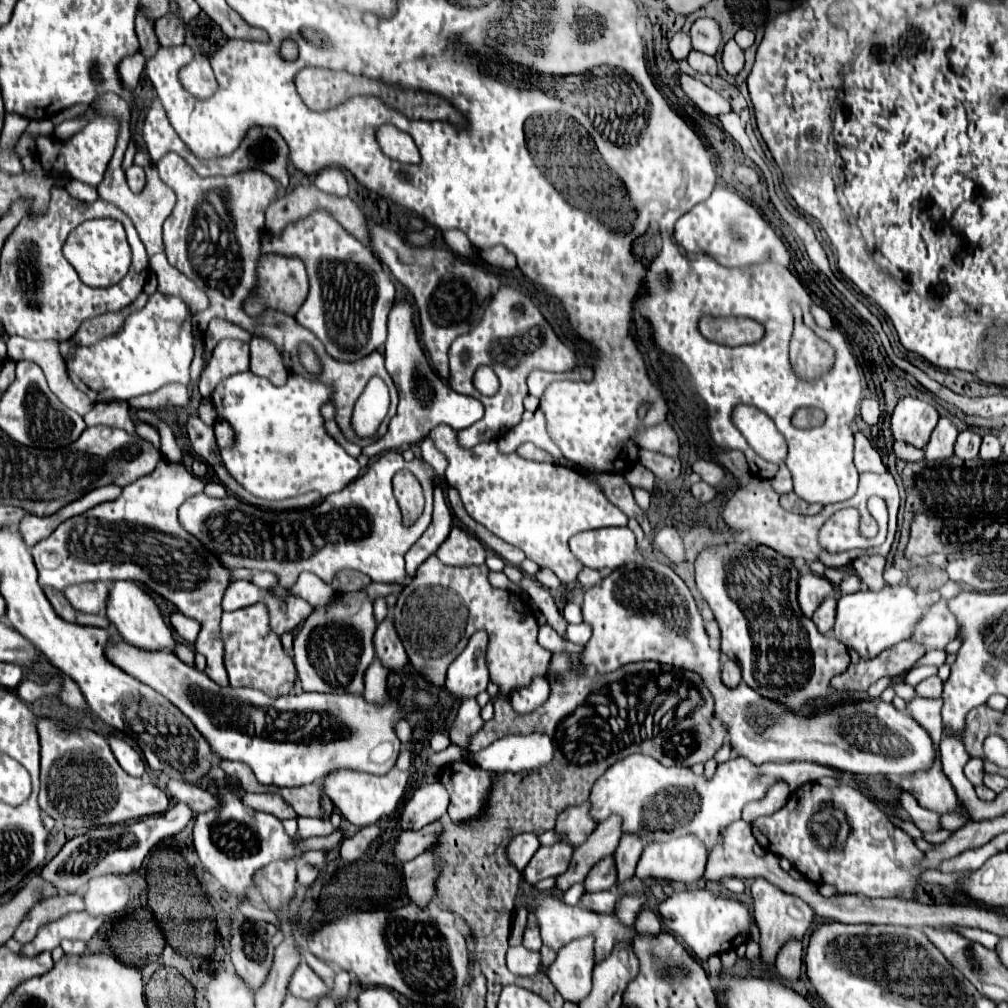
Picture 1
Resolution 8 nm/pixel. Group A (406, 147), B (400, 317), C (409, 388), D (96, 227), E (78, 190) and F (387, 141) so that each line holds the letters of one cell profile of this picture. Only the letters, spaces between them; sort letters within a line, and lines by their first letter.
A F
B C
D
E

